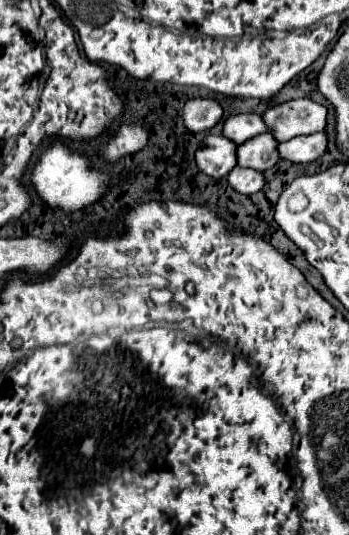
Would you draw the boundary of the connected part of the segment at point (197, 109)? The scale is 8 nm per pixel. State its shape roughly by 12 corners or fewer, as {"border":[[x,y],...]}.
{"border":[[188,100],[184,126],[192,132],[214,128],[224,110],[216,100]]}

